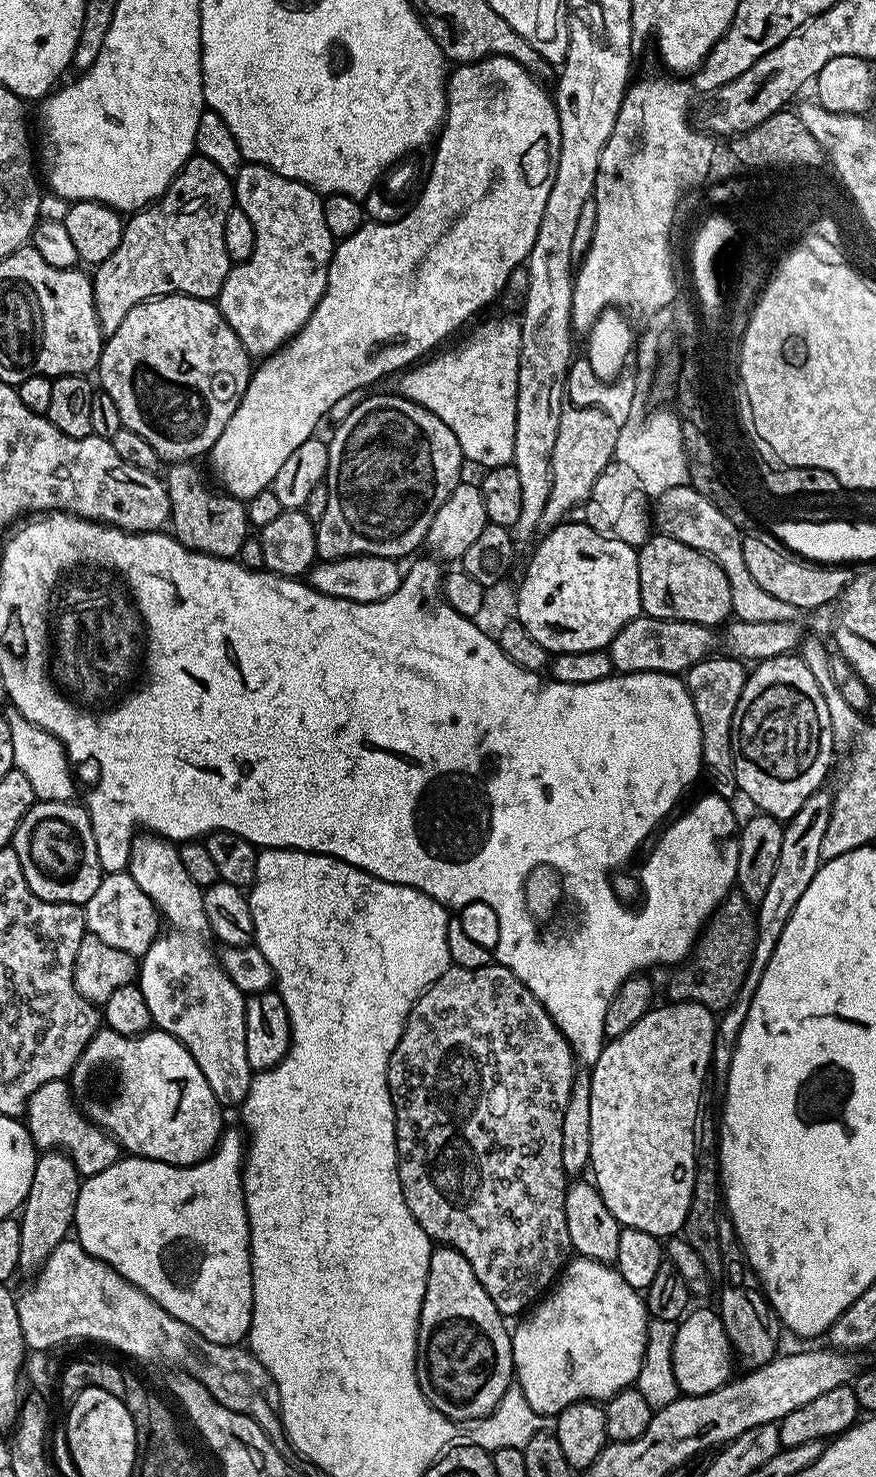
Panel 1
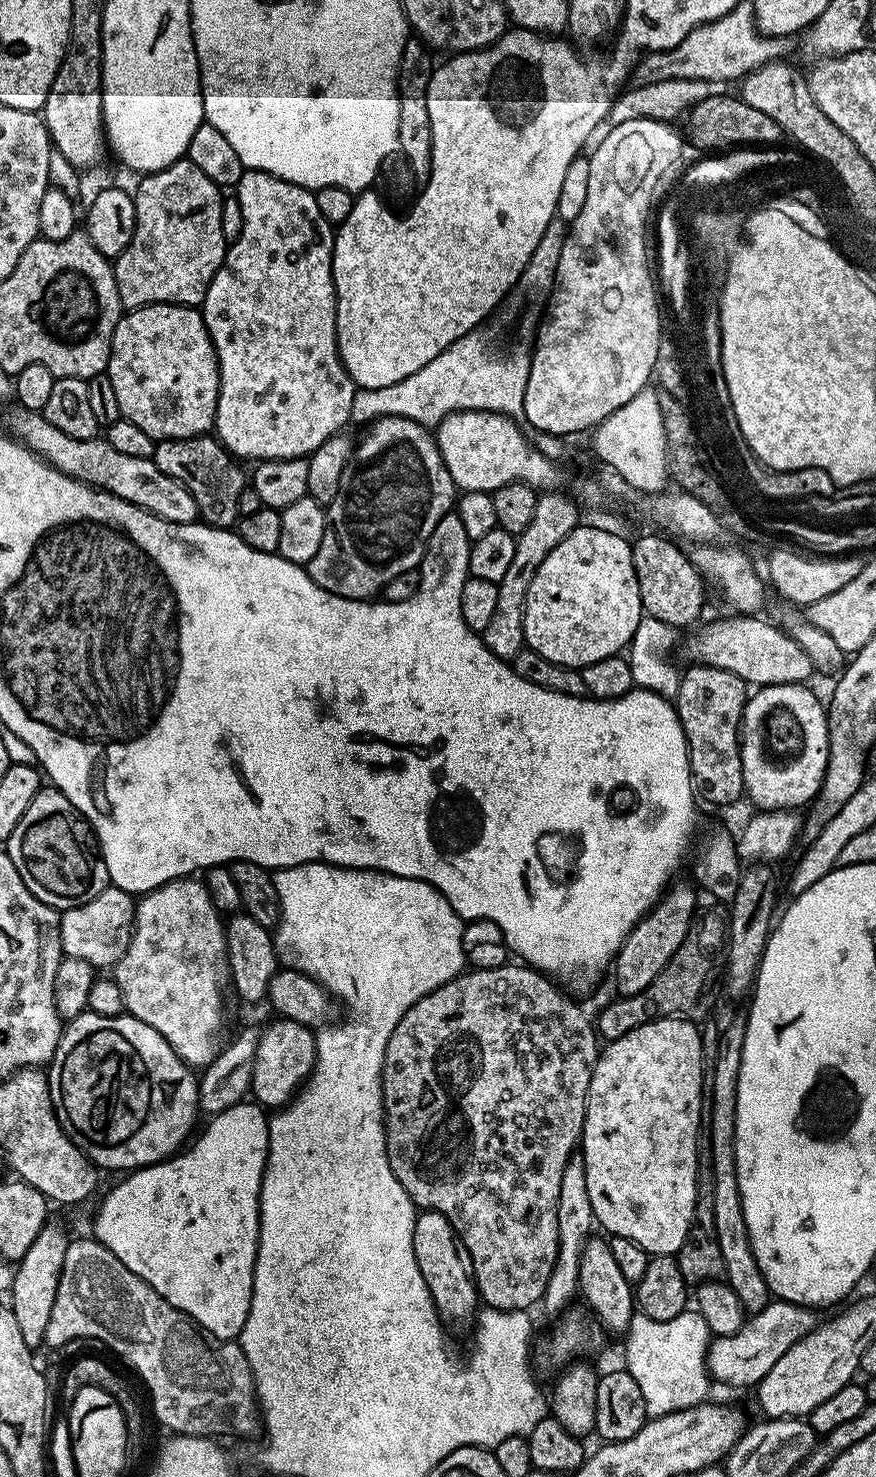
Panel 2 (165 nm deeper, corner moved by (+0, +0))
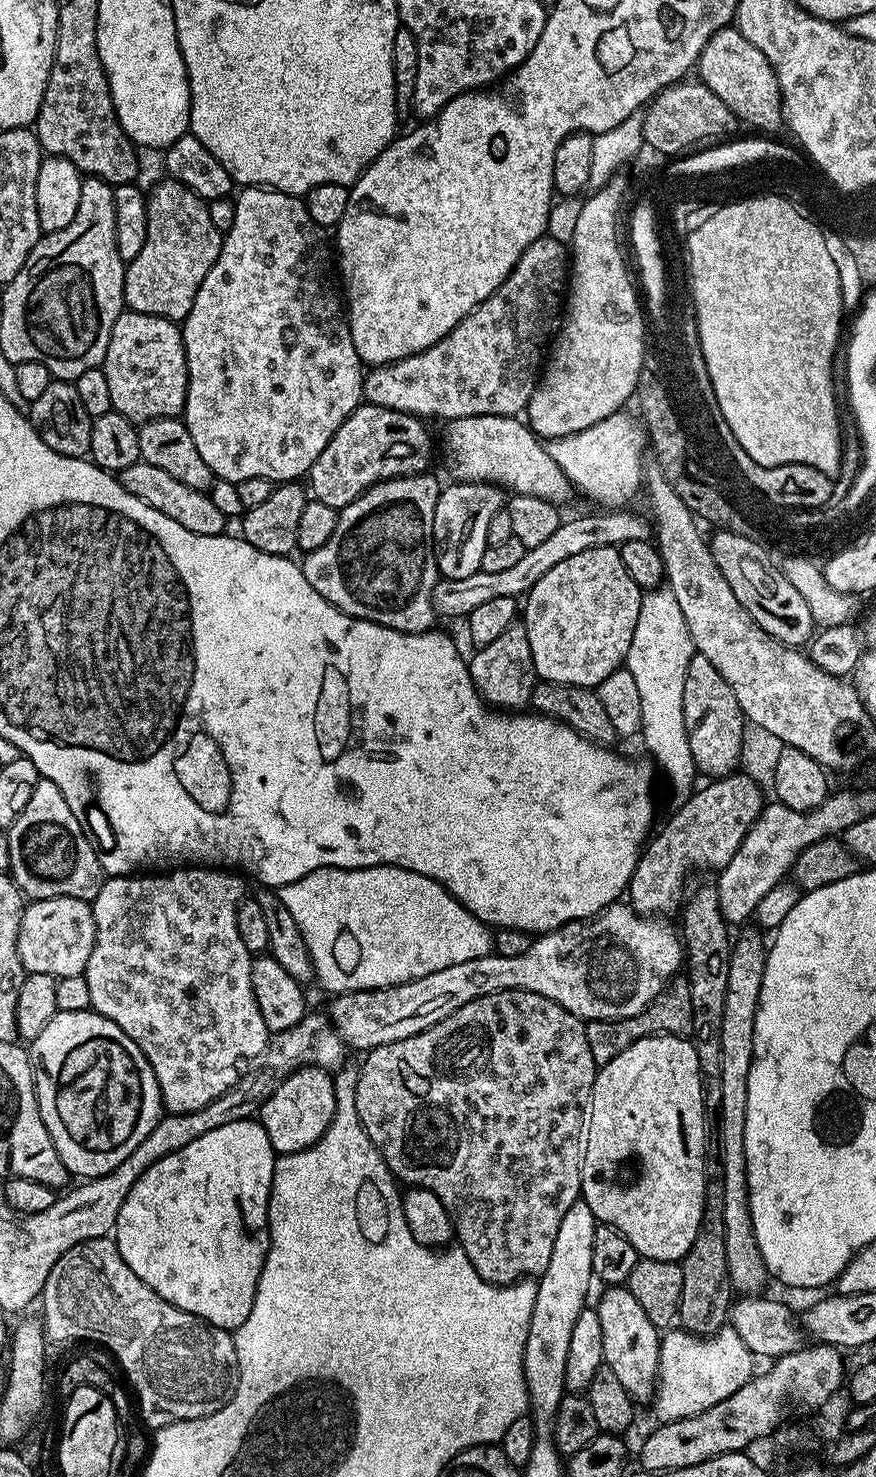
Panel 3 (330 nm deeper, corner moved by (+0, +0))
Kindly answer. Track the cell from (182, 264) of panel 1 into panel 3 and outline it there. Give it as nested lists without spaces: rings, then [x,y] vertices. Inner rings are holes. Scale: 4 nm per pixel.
[[[164,178],[147,193],[148,225],[146,226],[146,242],[142,250],[138,250],[138,258],[127,261],[124,270],[124,302],[133,312],[161,316],[167,320],[183,322],[190,314],[190,306],[194,306],[194,298],[198,294],[198,286],[210,274],[210,266],[220,253],[222,234],[210,222],[208,204],[194,190],[190,190],[182,182]]]

